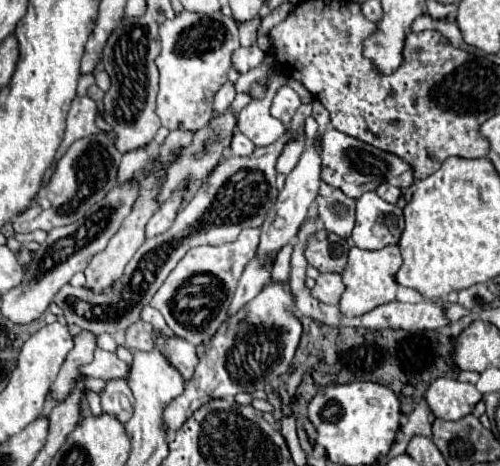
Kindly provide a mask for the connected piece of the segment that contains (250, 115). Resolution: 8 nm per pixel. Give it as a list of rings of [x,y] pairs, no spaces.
[[[280,75],[273,77],[267,95],[263,99],[251,101],[239,115],[237,115],[237,129],[249,137],[255,145],[269,145],[275,143],[283,133],[285,125],[273,119],[270,113],[272,100],[280,88]]]

